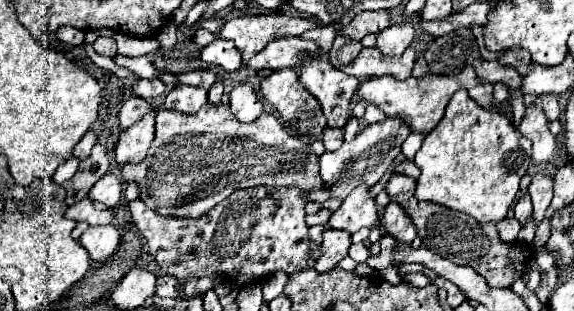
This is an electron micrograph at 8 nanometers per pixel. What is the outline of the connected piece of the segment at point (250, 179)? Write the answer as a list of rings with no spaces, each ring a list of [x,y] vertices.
[[[205,103],[205,107],[199,109],[199,113],[195,113],[195,115],[183,115],[183,113],[177,113],[177,111],[159,109],[159,111],[157,111],[157,135],[155,135],[155,139],[153,139],[153,143],[151,143],[151,147],[149,147],[147,157],[145,157],[139,165],[125,165],[125,167],[121,169],[121,175],[123,175],[123,181],[127,181],[127,183],[131,183],[131,181],[139,183],[139,187],[141,187],[139,199],[141,199],[149,209],[157,211],[157,213],[163,215],[163,217],[201,217],[205,211],[209,211],[211,207],[215,207],[219,201],[223,201],[225,197],[229,197],[233,191],[243,189],[243,187],[255,187],[255,185],[281,187],[281,185],[287,185],[287,183],[295,183],[295,185],[307,195],[307,201],[319,201],[319,203],[323,203],[323,201],[329,199],[329,195],[327,195],[327,191],[323,189],[323,183],[321,183],[321,179],[319,179],[319,163],[317,163],[317,157],[315,157],[315,153],[309,149],[307,143],[303,143],[301,139],[289,135],[289,133],[285,131],[283,123],[281,123],[273,113],[263,113],[263,115],[259,115],[259,119],[255,119],[255,123],[239,123],[239,121],[231,115],[229,105],[223,105],[223,103],[221,103],[219,107],[211,107],[209,103]]]

